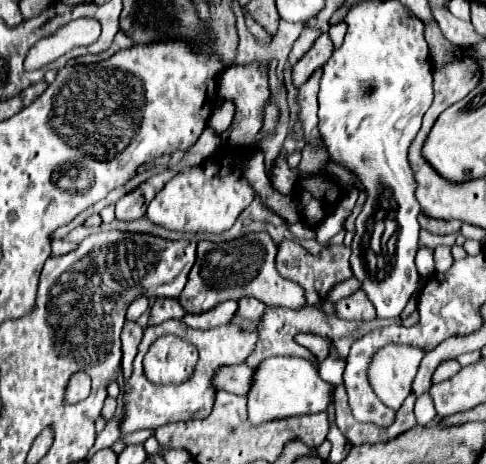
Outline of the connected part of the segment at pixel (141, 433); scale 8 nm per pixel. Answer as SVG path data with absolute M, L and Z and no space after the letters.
M138 430L138 432L132 432L132 434L122 434L120 442L124 442L124 444L140 444L152 434L154 434L152 430Z

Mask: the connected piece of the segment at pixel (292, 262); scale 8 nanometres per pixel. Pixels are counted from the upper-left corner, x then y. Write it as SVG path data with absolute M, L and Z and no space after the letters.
M282 240L280 246L278 246L278 256L276 256L276 268L280 272L282 278L286 280L292 280L292 282L298 282L304 292L306 292L306 302L310 306L320 306L322 302L322 294L328 292L338 284L338 282L344 282L348 278L352 278L352 270L350 270L350 264L348 264L348 258L350 258L350 248L346 246L326 246L318 256L312 256L306 248L302 248L298 242L294 240Z

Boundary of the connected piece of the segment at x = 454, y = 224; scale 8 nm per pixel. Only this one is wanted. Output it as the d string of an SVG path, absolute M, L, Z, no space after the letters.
M420 214L420 226L432 234L454 234L454 232L460 232L462 222L460 220L432 220Z

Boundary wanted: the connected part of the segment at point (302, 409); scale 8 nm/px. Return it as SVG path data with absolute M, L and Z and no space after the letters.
M274 356L262 360L252 374L250 390L248 390L248 420L258 426L272 420L282 420L290 416L302 414L316 414L326 410L330 402L332 386L324 382L316 366L306 358L292 358L292 356Z

